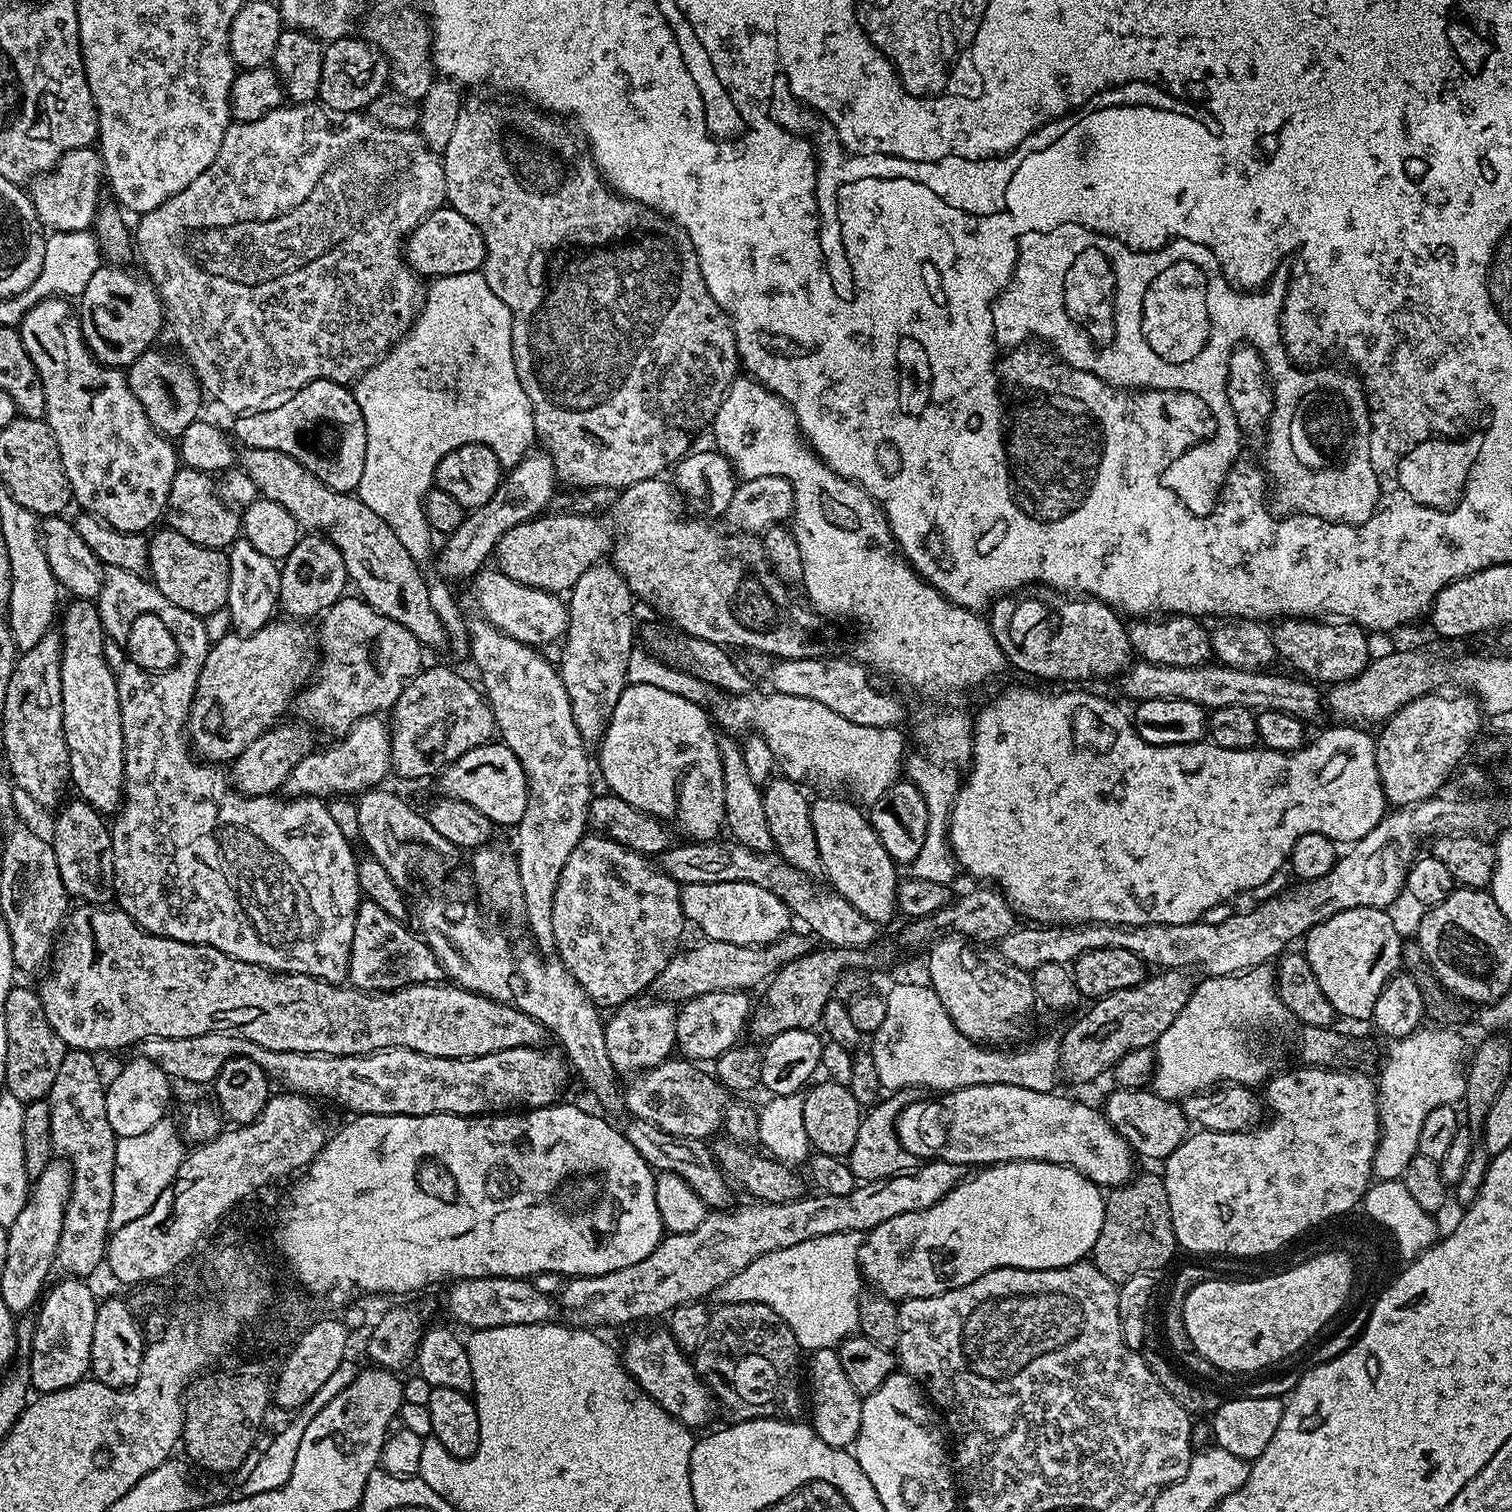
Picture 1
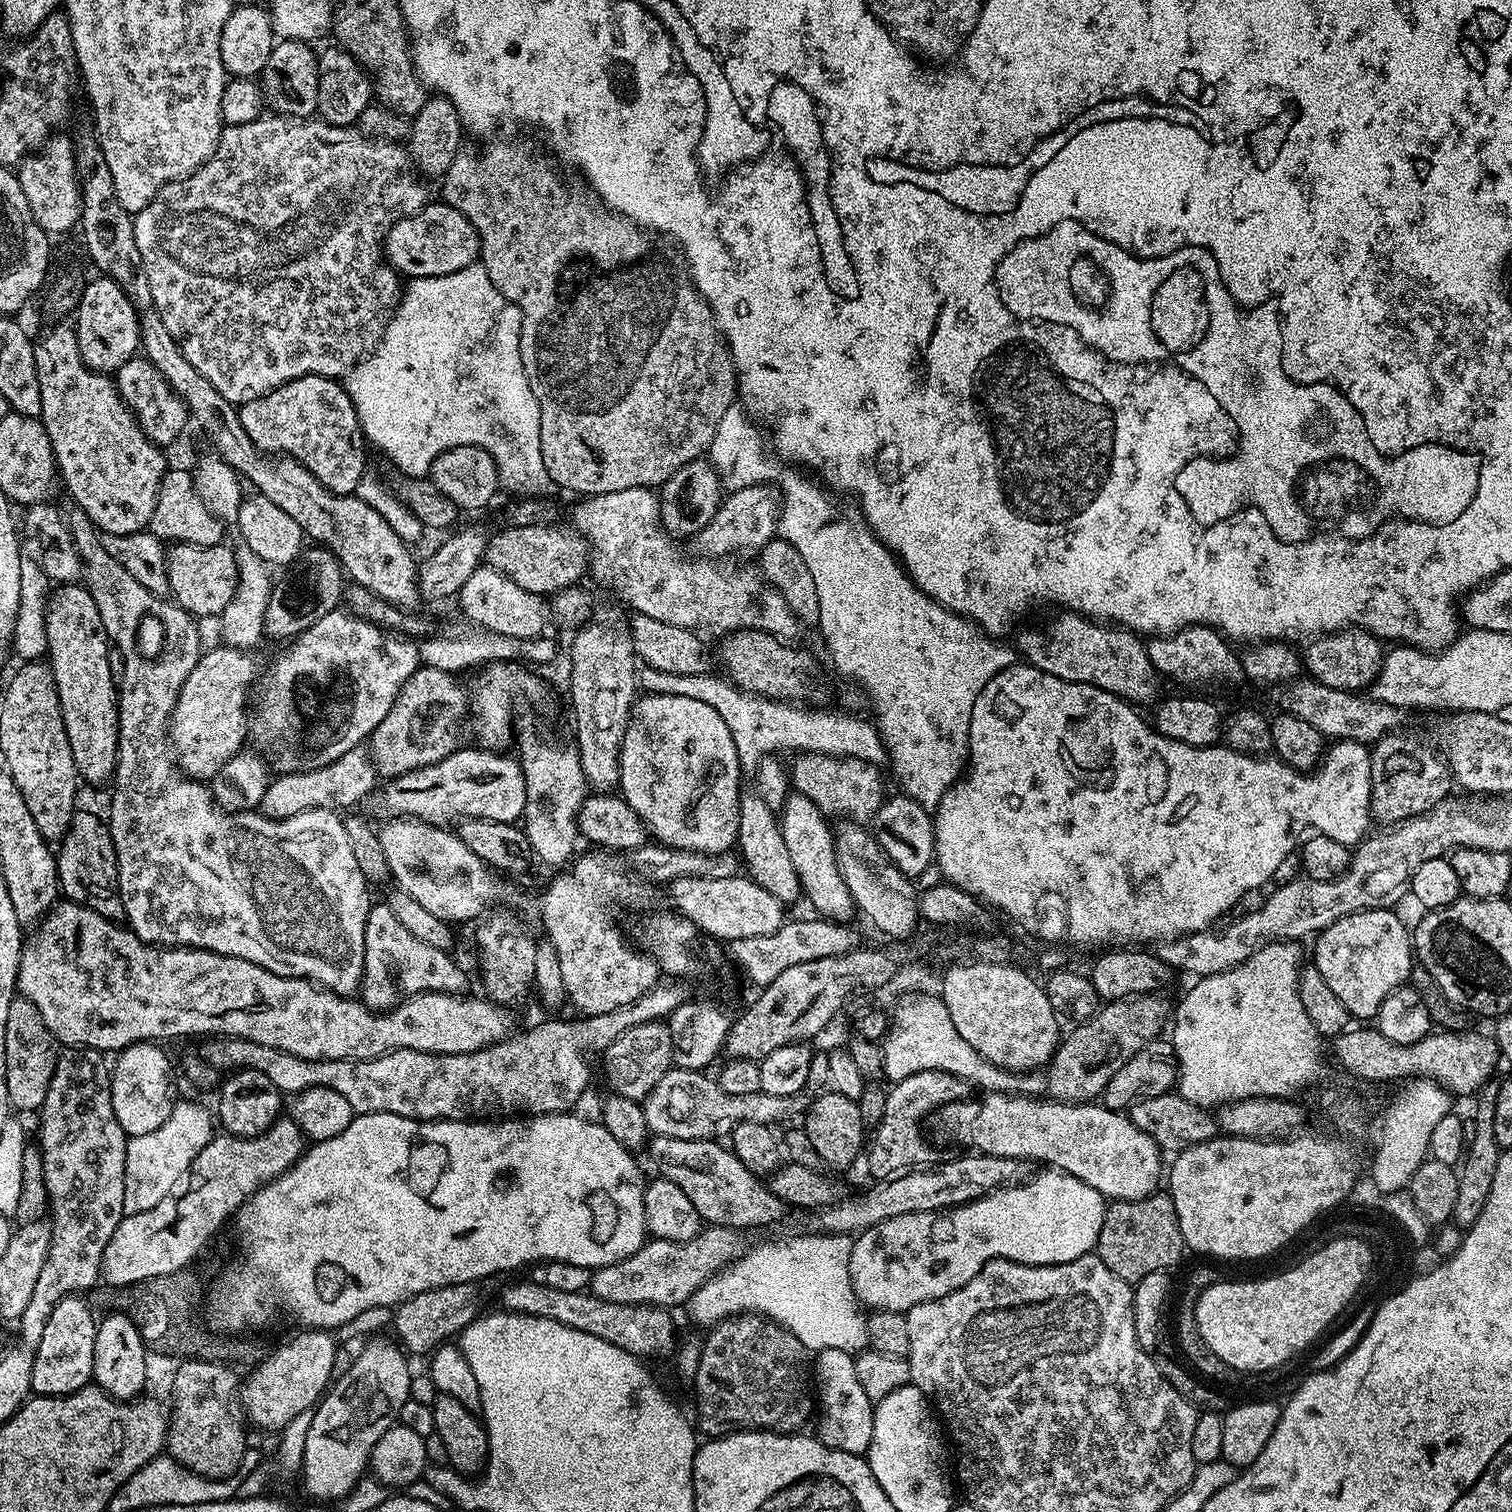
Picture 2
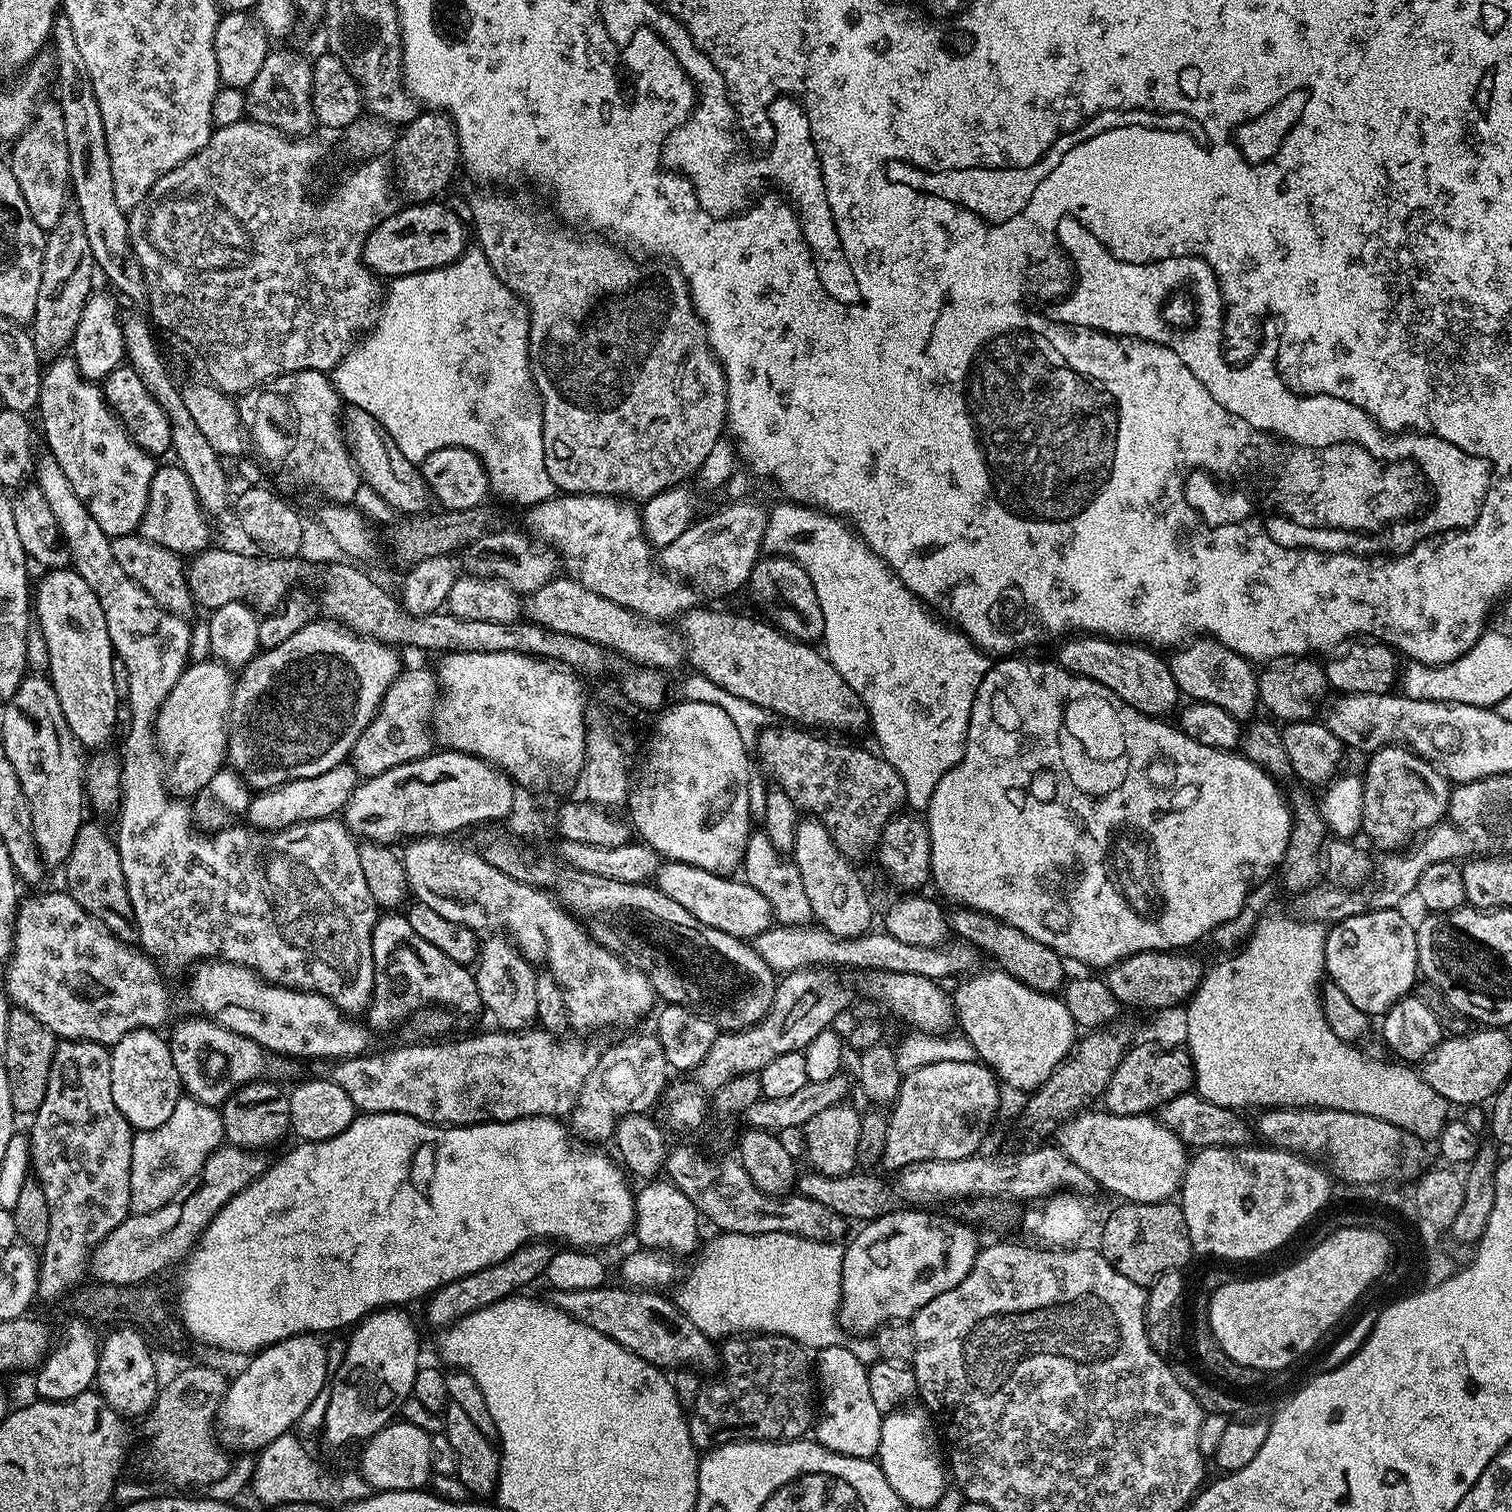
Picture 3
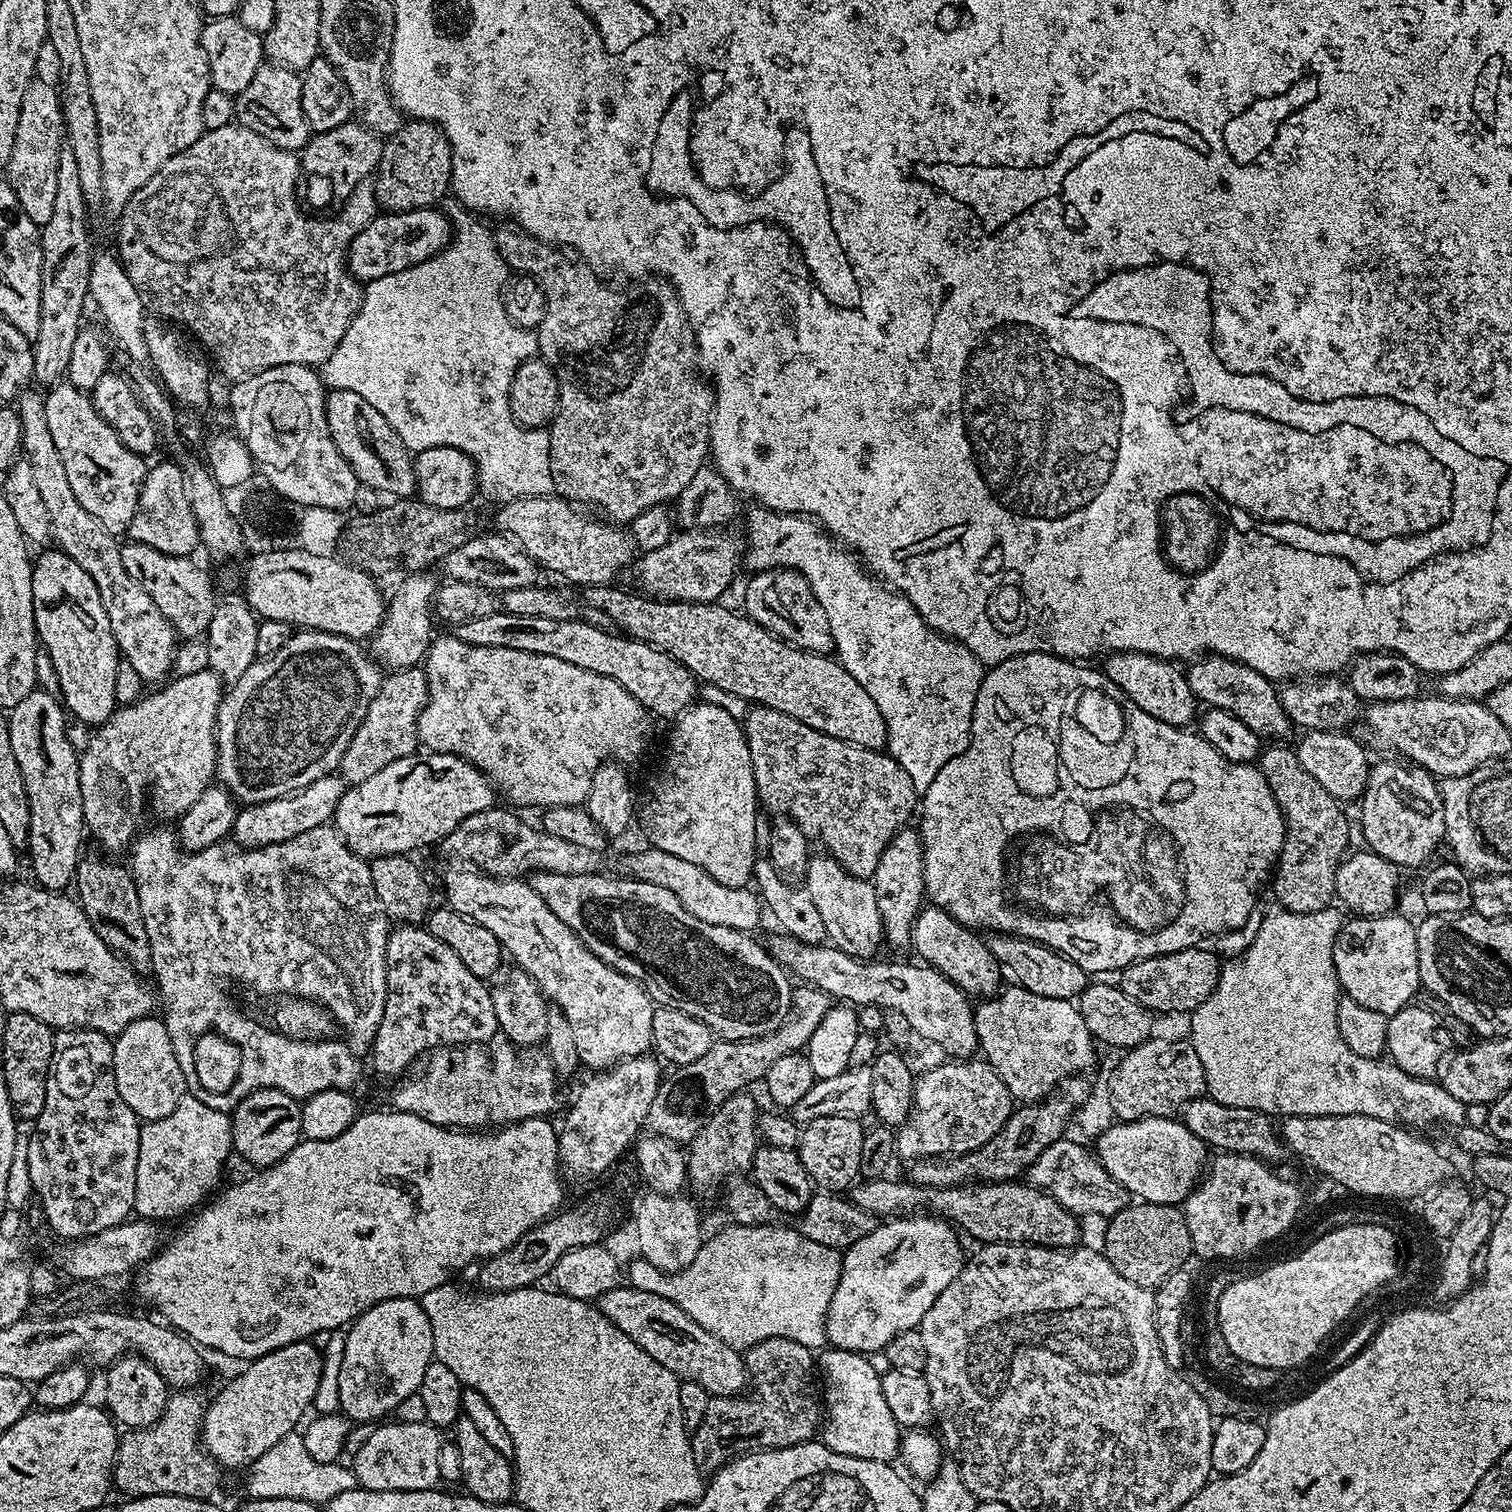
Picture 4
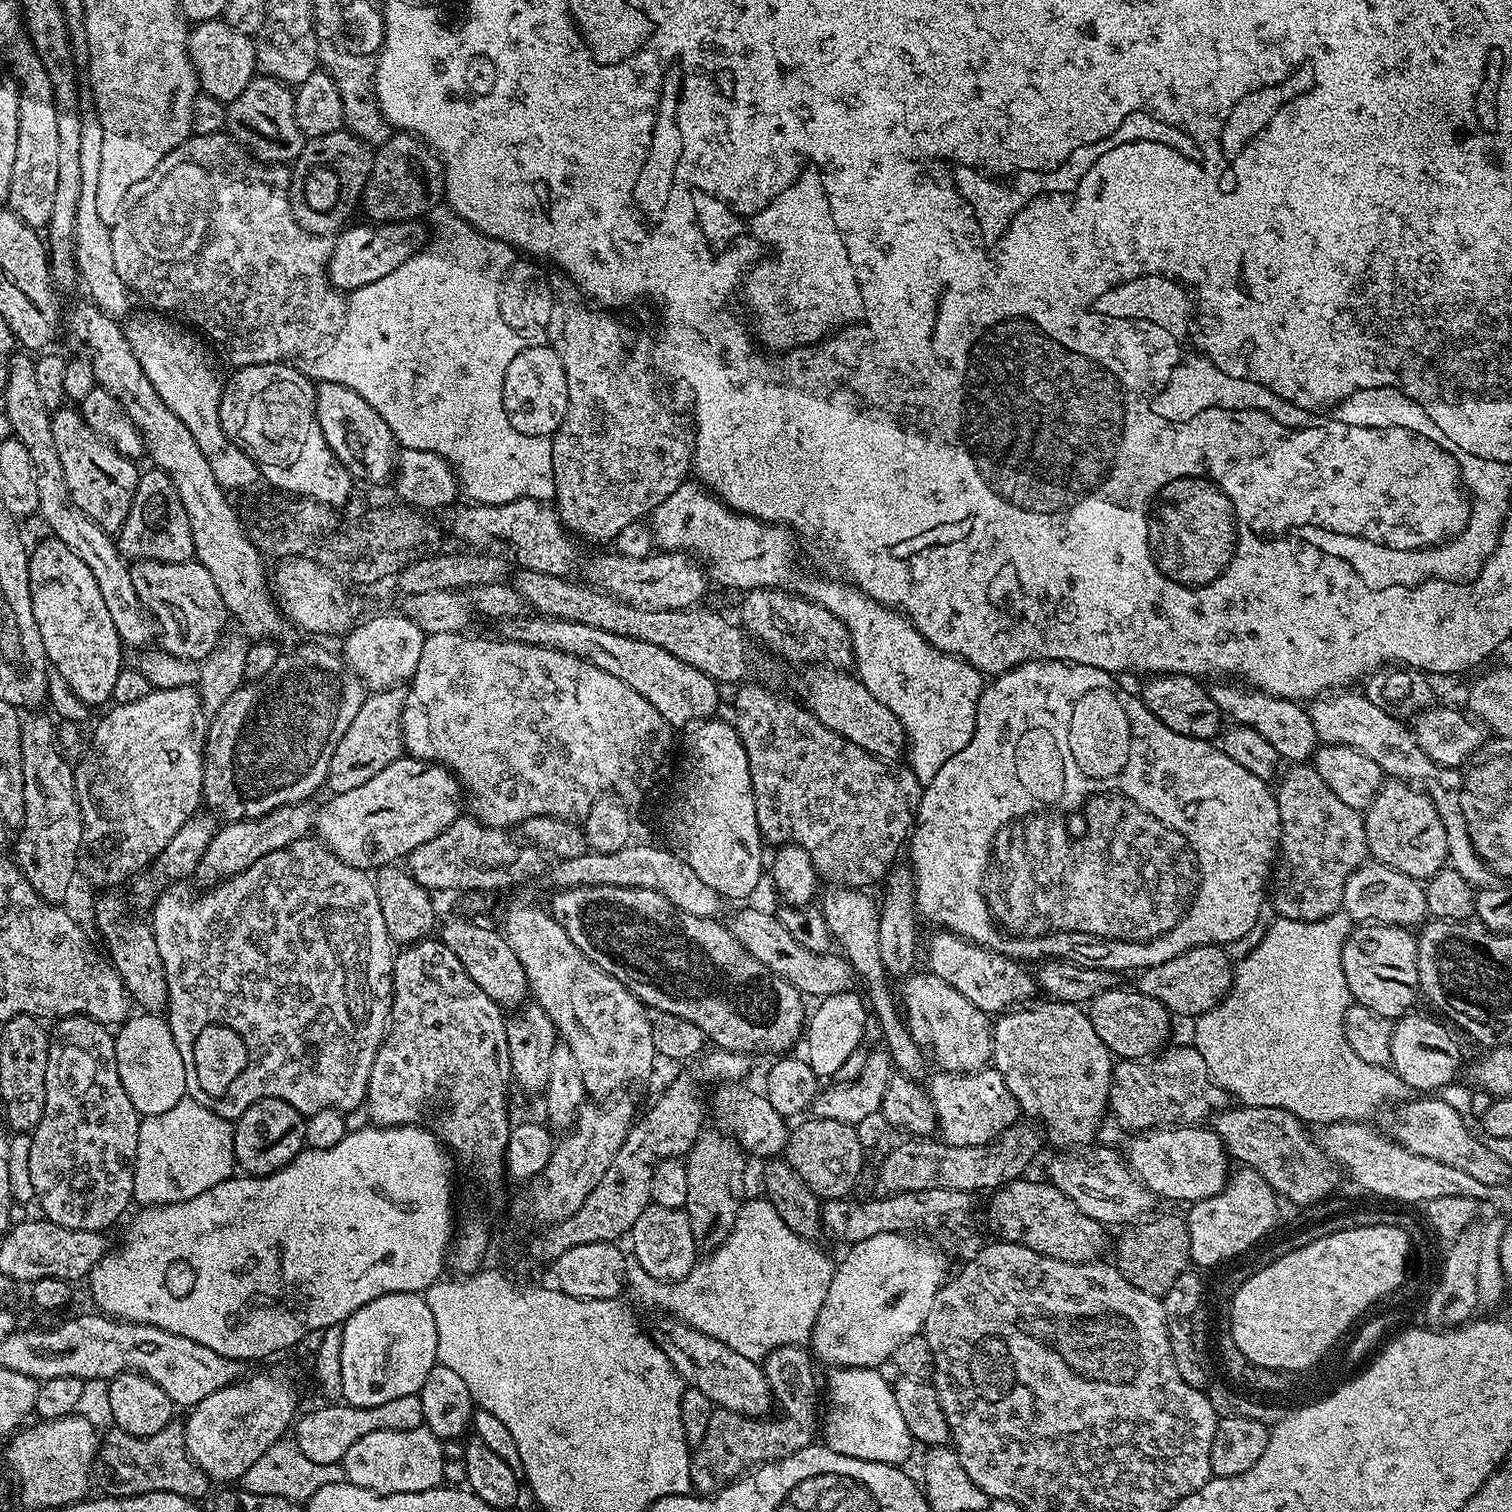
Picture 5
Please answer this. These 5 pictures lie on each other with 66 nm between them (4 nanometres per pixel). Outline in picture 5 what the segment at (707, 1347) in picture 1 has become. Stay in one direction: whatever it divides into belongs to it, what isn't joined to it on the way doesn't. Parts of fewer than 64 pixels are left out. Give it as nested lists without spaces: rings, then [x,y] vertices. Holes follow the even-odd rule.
[[[782,1346],[764,1357],[762,1367],[773,1393],[784,1392],[784,1416],[778,1417],[777,1420],[743,1416],[737,1412],[727,1412],[724,1408],[712,1411],[710,1430],[706,1430],[706,1438],[702,1438],[702,1442],[695,1445],[690,1462],[692,1486],[701,1497],[716,1495],[762,1464],[775,1464],[777,1460],[790,1458],[790,1454],[798,1454],[798,1450],[813,1447],[815,1440],[812,1439],[815,1436],[817,1439],[818,1436],[818,1412],[816,1416],[816,1376],[812,1373],[812,1364],[814,1365],[813,1357],[804,1346]]]

